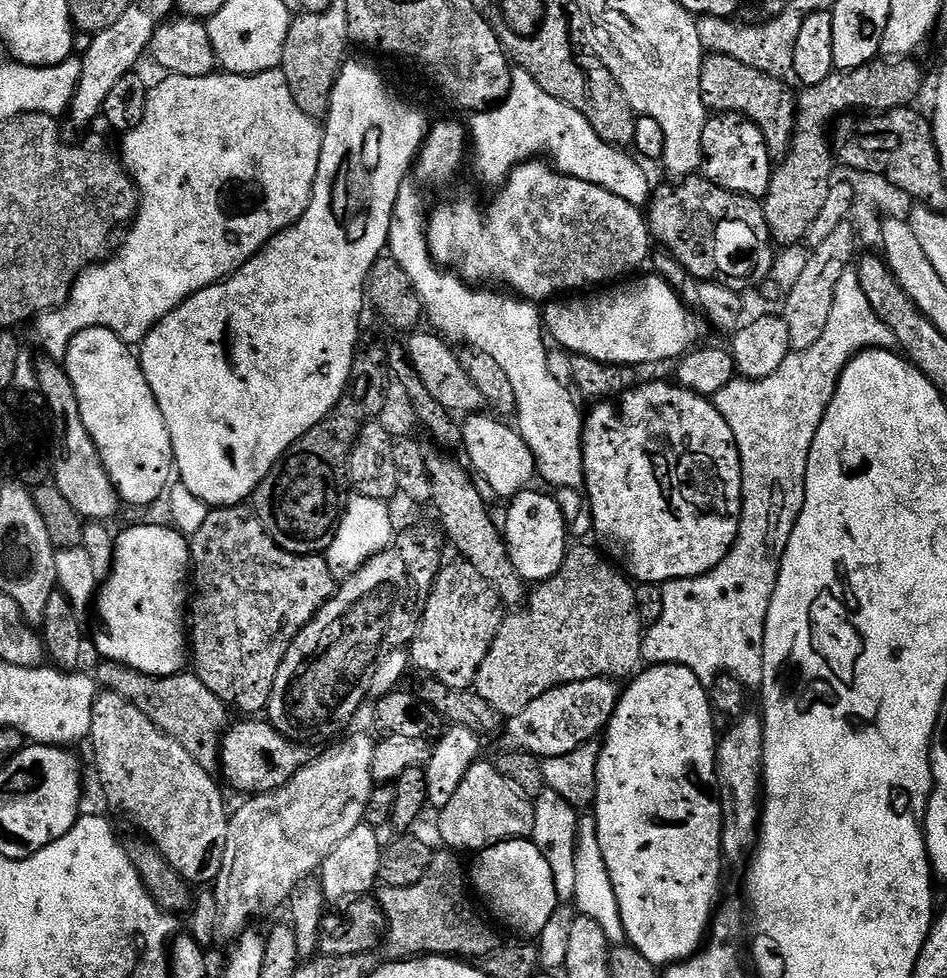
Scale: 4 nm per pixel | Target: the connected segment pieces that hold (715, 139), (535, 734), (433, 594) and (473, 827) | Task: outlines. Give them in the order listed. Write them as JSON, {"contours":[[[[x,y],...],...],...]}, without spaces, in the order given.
{"contours":[[[[736,112],[713,115],[702,130],[700,158],[703,179],[739,196],[767,196],[768,183],[774,171],[774,157],[769,154],[764,136],[754,121]]],[[[599,676],[546,690],[546,694],[534,698],[534,702],[526,706],[526,710],[507,717],[506,727],[503,729],[507,747],[517,752],[528,752],[532,756],[547,758],[566,756],[571,751],[578,750],[584,743],[595,741],[607,728],[616,704],[620,701],[621,689],[616,688],[616,684],[615,679]]],[[[453,559],[453,564],[445,563],[436,574],[436,581],[432,583],[432,589],[428,595],[428,601],[424,607],[424,613],[420,615],[420,625],[416,636],[410,645],[411,667],[421,668],[425,677],[442,682],[451,688],[471,689],[476,683],[476,675],[486,662],[486,654],[490,654],[490,646],[498,634],[506,615],[505,605],[500,603],[500,595],[464,560]]],[[[477,759],[476,763],[470,766],[470,770],[466,770],[466,778],[462,778],[462,786],[458,786],[454,798],[450,798],[450,802],[446,802],[446,806],[438,812],[441,838],[448,843],[445,845],[449,849],[460,854],[479,854],[491,844],[532,835],[532,800],[504,778],[491,759],[484,759]]]]}

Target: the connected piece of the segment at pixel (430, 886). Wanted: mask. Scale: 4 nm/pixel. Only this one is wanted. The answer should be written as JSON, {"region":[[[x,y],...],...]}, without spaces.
{"region":[[[443,851],[433,855],[430,870],[422,874],[422,882],[414,882],[414,886],[405,888],[387,889],[388,897],[382,900],[382,907],[388,920],[386,949],[389,961],[425,956],[487,958],[497,951],[498,943],[491,926],[472,905],[473,897],[466,883],[466,868],[460,865],[461,857],[455,851]]]}

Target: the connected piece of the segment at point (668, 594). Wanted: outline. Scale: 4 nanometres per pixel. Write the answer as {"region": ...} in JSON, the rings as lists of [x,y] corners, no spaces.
{"region":[[[849,270],[838,278],[834,290],[834,306],[830,310],[830,322],[826,322],[826,330],[822,330],[822,338],[810,346],[810,350],[789,352],[788,357],[770,374],[761,380],[732,379],[731,382],[718,390],[714,403],[718,414],[726,418],[726,426],[730,426],[730,434],[734,434],[734,442],[740,455],[740,473],[742,474],[741,509],[746,510],[740,517],[738,534],[732,549],[718,562],[714,570],[701,576],[691,576],[685,580],[669,580],[662,587],[662,618],[654,622],[644,633],[643,659],[649,665],[681,664],[690,670],[705,686],[710,686],[719,676],[733,676],[743,682],[745,689],[759,689],[764,682],[764,631],[766,618],[772,601],[772,591],[776,588],[776,579],[780,573],[780,563],[784,557],[786,546],[790,542],[790,534],[798,522],[798,514],[804,505],[804,481],[799,475],[788,476],[784,480],[784,492],[771,492],[772,464],[768,460],[756,460],[764,452],[772,452],[776,444],[772,439],[776,436],[780,424],[780,403],[796,404],[800,400],[800,460],[806,462],[810,458],[810,446],[814,442],[814,434],[818,434],[818,421],[826,414],[830,402],[834,398],[836,383],[844,372],[852,357],[859,352],[867,352],[874,348],[891,349],[894,339],[886,322],[878,318],[878,314],[870,306],[862,286],[859,274]]]}

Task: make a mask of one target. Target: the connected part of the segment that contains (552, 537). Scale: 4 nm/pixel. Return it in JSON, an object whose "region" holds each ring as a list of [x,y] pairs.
{"region":[[[525,490],[511,497],[510,503],[507,505],[509,518],[506,521],[506,528],[502,535],[504,543],[508,546],[510,562],[514,566],[514,570],[526,582],[539,582],[548,580],[554,574],[558,574],[558,570],[564,561],[564,554],[570,547],[570,526],[562,518],[562,510],[558,510],[558,502],[555,495],[548,493],[547,496],[544,492],[532,491]]]}

